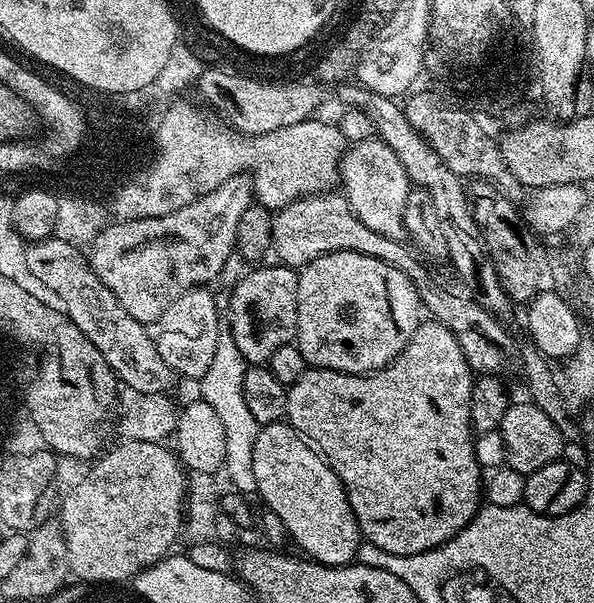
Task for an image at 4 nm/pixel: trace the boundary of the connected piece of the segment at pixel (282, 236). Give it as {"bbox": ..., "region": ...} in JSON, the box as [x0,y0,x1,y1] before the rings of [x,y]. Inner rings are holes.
{"bbox":[271,193,518,376],"region":[[[336,193],[303,195],[275,212],[272,220],[271,250],[280,258],[277,260],[283,266],[299,269],[310,261],[335,251],[353,251],[366,257],[378,257],[378,261],[386,261],[386,265],[394,265],[394,269],[402,269],[402,273],[410,277],[423,310],[427,314],[429,311],[432,314],[429,316],[435,322],[446,325],[446,329],[454,333],[454,341],[462,345],[462,353],[473,373],[477,376],[500,375],[514,363],[518,355],[517,340],[512,340],[511,333],[500,324],[503,322],[497,316],[487,311],[471,294],[455,295],[454,292],[439,287],[435,277],[424,265],[425,260],[407,242],[383,236],[382,233],[370,229],[369,225],[356,216],[343,194],[332,194]]]}

